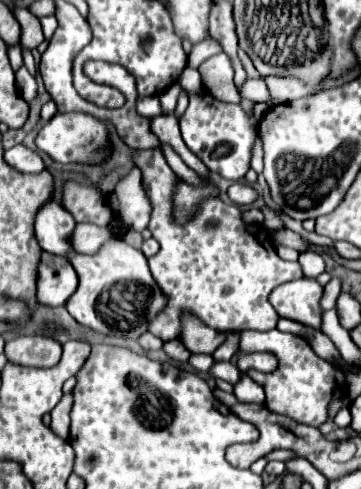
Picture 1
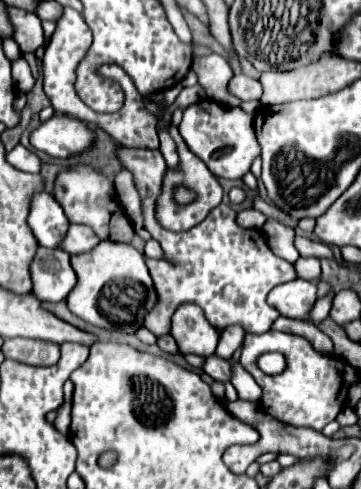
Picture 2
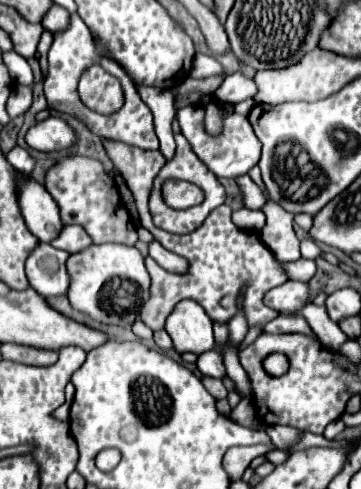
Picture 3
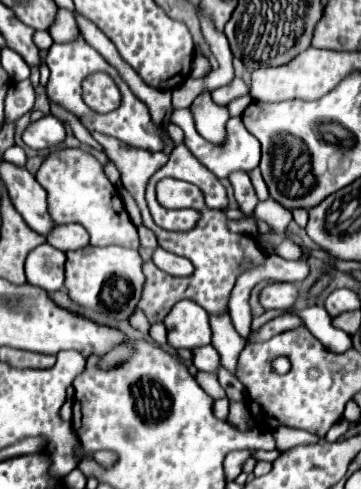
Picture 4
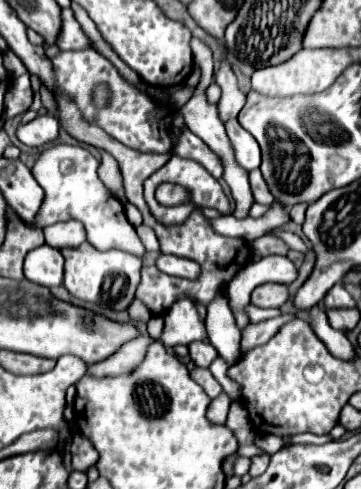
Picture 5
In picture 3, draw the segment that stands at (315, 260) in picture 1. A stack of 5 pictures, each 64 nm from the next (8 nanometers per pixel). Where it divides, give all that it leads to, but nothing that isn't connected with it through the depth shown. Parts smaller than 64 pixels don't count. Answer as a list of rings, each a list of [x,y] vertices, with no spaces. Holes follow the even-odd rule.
[[[300,258],[296,262],[288,262],[288,264],[284,264],[284,268],[288,268],[288,276],[292,280],[300,280],[300,282],[308,282],[316,274],[316,262],[306,260],[306,258]]]

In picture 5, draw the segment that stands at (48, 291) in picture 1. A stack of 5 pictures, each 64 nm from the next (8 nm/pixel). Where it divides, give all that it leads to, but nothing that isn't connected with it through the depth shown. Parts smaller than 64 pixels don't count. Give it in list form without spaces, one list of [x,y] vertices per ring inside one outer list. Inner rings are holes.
[[[44,244],[28,252],[24,260],[24,276],[40,286],[54,288],[64,280],[64,256],[60,250]]]

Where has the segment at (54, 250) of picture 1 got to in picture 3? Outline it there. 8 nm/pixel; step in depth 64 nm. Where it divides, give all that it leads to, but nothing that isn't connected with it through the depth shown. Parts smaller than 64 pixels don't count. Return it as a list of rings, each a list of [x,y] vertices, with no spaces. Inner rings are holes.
[[[36,180],[32,184],[24,184],[24,192],[20,192],[20,208],[30,232],[44,244],[50,244],[64,228],[60,218],[60,208],[48,194],[44,186]]]

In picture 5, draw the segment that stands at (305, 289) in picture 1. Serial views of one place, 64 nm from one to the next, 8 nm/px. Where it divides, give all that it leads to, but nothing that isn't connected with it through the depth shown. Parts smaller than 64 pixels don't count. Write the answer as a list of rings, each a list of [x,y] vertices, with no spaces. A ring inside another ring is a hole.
[[[262,284],[252,292],[252,304],[258,308],[282,308],[290,300],[286,284]]]

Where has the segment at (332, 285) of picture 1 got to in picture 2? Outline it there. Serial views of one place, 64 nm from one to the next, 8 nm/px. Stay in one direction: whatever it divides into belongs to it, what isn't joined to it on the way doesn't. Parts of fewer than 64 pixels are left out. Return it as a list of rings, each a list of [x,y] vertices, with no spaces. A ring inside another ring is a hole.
[[[330,288],[328,292],[326,292],[326,296],[322,296],[322,298],[318,298],[318,302],[314,304],[314,308],[312,308],[312,316],[316,316],[316,320],[314,320],[314,324],[320,324],[326,316],[328,316],[328,312],[330,312],[330,304],[332,304],[332,296],[334,296],[334,290]]]

